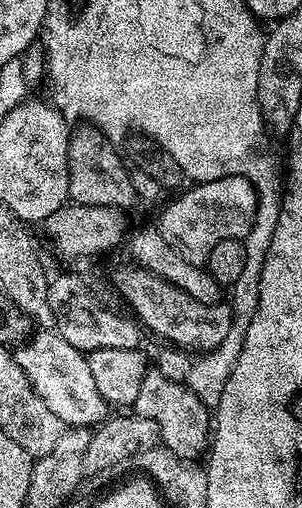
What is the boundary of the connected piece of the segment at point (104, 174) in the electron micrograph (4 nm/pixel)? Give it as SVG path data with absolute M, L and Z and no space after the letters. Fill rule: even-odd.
M82 123L78 127L69 134L67 143L69 200L76 205L112 205L116 209L130 211L136 205L136 198L128 165L122 162L121 155L114 150L117 148L98 130L97 125Z

